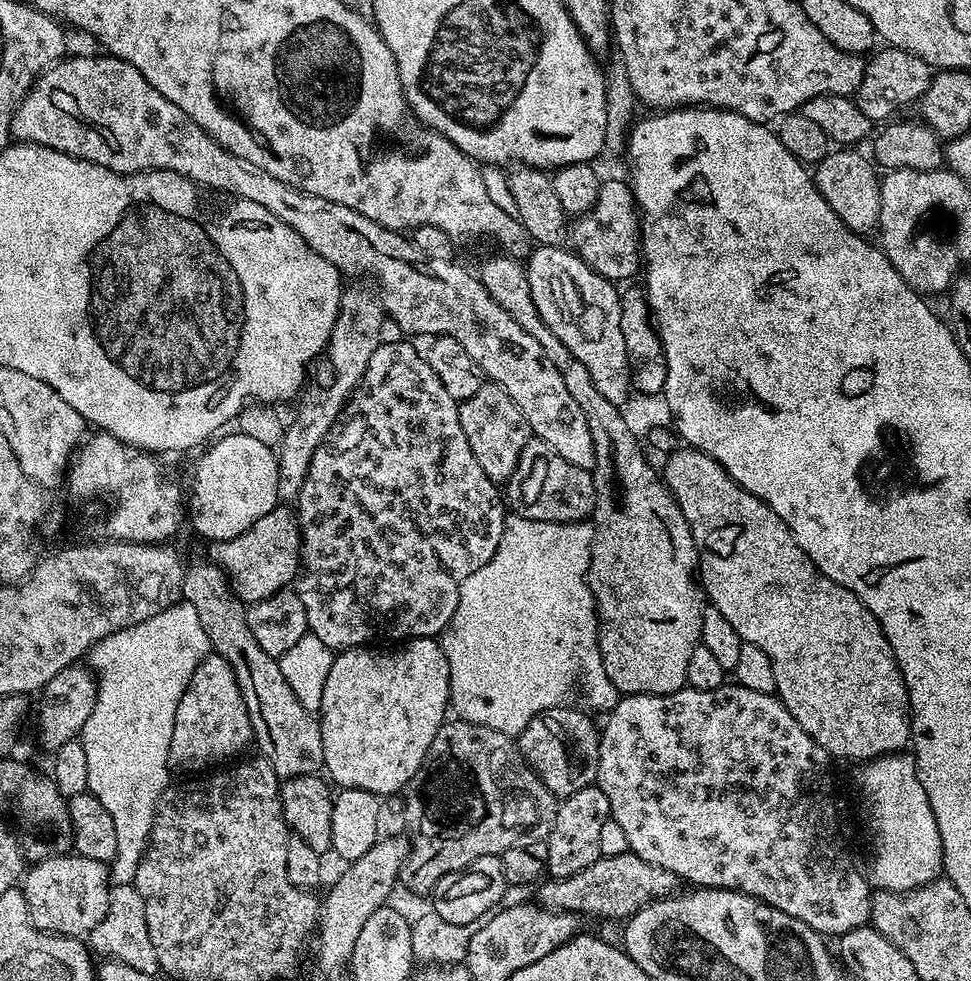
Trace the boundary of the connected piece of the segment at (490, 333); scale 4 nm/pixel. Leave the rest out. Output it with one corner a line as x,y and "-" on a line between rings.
107,54
99,55
96,57
69,55
67,58
53,64
47,72
37,76
36,82
28,92
28,95
21,100
20,105
16,107
16,111
12,113
12,121
10,122
10,130
12,131
11,139
25,144
41,144
47,148
53,148
59,152
77,156
79,160
89,160
98,166
106,166
115,172
170,170
171,172
182,174
185,178
194,181
195,184
199,184
202,188
215,190
216,192
227,192
230,196
241,196
250,202
258,202
258,206
262,206
262,210
270,210
270,214
274,214
274,218
286,222
286,226
294,229
312,249
318,254
322,254
345,277
356,276
352,278
362,278
358,276
373,276
380,283
381,290
384,291
384,294
382,293
382,301
387,319
391,323
393,320
402,331
409,332
409,334
404,334
407,334
409,337
428,336
427,338
449,336
458,342
462,342
462,346
466,346
466,354
470,354
470,358
474,358
474,362
478,362
478,366
484,371
485,377
491,383
498,384
501,388
504,388
506,394
510,394
510,398
514,398
518,410
522,410
531,435
535,439
545,440
555,452
562,454
562,458
566,458
566,462
574,462
574,466
582,466
589,470
596,467
596,463
594,462
594,442
590,438
590,426
586,426
586,414
582,414
582,410
578,410
578,402
574,402
570,390
566,390
566,382
562,382
562,374
558,374
558,370
549,362
546,354
542,354
542,346
538,346
536,339
530,334
526,334
526,330
522,330
522,326
518,326
518,322
514,322
514,318
510,318
510,314
506,314
506,310
502,310
502,306
498,306
498,302
494,302
494,298
490,298
490,294
482,286
479,275
472,273
471,276
462,265
456,264
457,262
453,262
452,260
430,258
426,254
422,254
422,250
418,250
418,246
412,243
407,235
392,232
388,228
378,226
378,222
370,222
370,218
358,214
358,210
350,210
350,206
342,206
338,202
330,202
326,198
318,198
314,194
306,194
286,182
278,182
278,178
274,178
274,174
266,174
258,166
245,164
242,158
230,154
213,136
206,134
206,130
202,130
202,126
198,126
198,122
194,122
194,118
182,114
182,110
178,110
178,106
174,106
174,102
162,98
162,94
158,94
158,90
154,90
154,86
150,86
150,82
146,82
146,78
142,78
142,74
138,74
138,70
134,66
130,66
130,62
119,60
116,56

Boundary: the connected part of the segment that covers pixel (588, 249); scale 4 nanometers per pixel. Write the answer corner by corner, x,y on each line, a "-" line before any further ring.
605,179
600,194
590,211
585,212
571,225
570,244
577,256
581,256
602,278
613,282
628,280
642,268
642,217
627,179

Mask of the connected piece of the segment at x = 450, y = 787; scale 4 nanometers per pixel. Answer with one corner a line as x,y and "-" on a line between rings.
459,718
449,719
434,734
434,742
430,742
430,750
426,754
426,766
421,766
424,774
430,776
428,782
428,802
432,804
432,814
424,816
426,824
434,828
432,838
434,842
440,840
440,836
456,836
466,834
460,840
460,862
458,864
412,864
404,861
402,874
403,883
418,895
427,897
438,881
446,878
446,874
460,872
466,866
470,866
472,860
486,858
487,856
504,855
514,842
523,838
534,838
542,840
547,837
548,831
552,829
552,819
556,816
558,807
557,797
538,778
538,774
520,753
519,743
513,737
502,734
490,726
471,724
469,720

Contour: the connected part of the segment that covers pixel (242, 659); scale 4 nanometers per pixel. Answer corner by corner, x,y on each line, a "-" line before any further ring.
215,562
207,563
184,568
182,596
198,610
198,622
202,622
202,630
206,630
211,651
230,662
230,670
236,675
250,714
254,744
260,747
259,755
270,762
281,781
319,773
324,768
319,719
294,698
294,690
290,690
286,678
282,678
279,659
266,654
266,650
258,646
254,634
250,634
246,605
236,597
224,569

